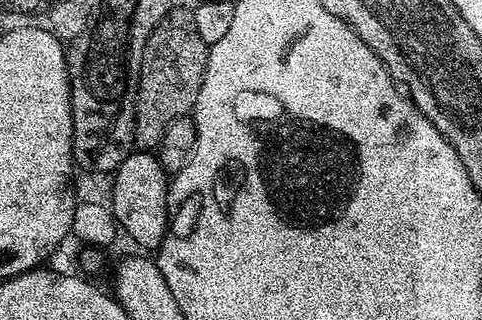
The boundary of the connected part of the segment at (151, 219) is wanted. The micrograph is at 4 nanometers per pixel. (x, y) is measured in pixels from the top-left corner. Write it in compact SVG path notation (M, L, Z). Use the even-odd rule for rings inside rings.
M134 150L116 167L112 180L110 207L116 215L117 225L137 244L137 249L159 249L168 229L169 173L164 171L159 159L151 151Z

